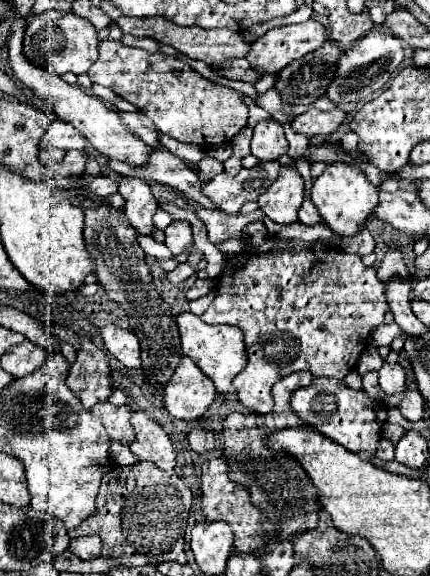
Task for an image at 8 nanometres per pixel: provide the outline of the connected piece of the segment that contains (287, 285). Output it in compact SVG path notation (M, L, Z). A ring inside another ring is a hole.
M268 237L263 245L248 246L244 254L232 254L226 260L222 274L216 278L216 296L208 310L202 314L210 324L234 324L244 332L248 364L234 378L238 402L258 414L268 414L274 408L270 388L290 372L310 370L314 376L330 376L342 380L364 352L370 332L384 322L384 314L390 310L384 298L384 284L376 278L376 266L366 266L360 254L346 254L334 248L326 248L320 242L307 249L310 243L302 240L282 240Z

